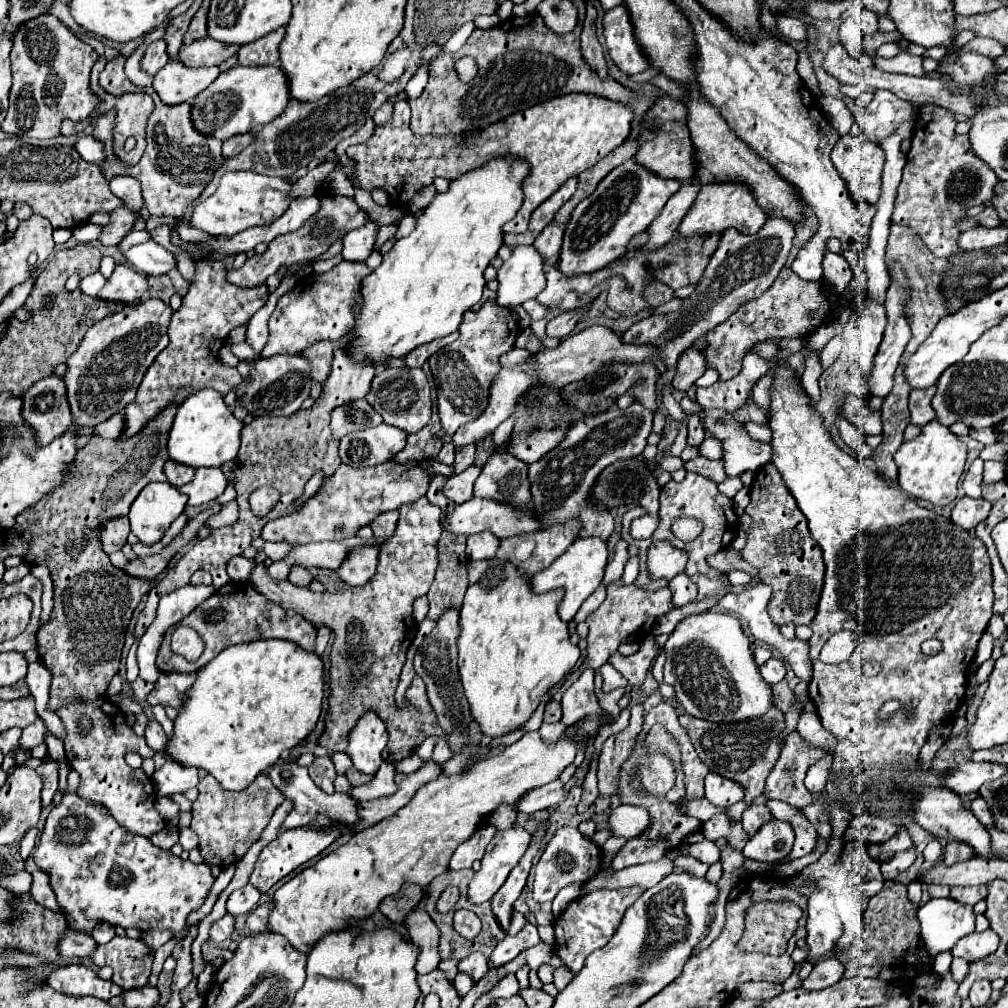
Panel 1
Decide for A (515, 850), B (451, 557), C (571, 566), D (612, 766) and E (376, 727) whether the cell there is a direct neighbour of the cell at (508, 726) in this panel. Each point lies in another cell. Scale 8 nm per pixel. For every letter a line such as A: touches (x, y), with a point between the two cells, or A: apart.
A: apart
B: touches (463, 596)
C: touches (548, 591)
D: apart
E: apart

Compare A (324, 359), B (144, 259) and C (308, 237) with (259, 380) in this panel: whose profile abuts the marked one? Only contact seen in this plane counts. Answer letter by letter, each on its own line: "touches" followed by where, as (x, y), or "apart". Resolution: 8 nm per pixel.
A: touches (309, 367)
B: apart
C: apart

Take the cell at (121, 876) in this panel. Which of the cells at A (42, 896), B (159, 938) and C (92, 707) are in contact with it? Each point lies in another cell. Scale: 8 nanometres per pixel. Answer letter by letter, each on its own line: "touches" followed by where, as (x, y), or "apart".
A: touches (51, 887)
B: touches (162, 930)
C: touches (111, 815)

